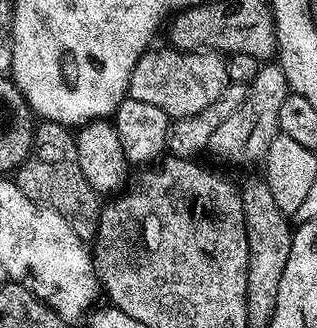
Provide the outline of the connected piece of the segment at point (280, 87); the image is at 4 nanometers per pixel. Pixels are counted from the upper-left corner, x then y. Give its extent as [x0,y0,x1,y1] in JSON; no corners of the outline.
[207,61,290,164]

